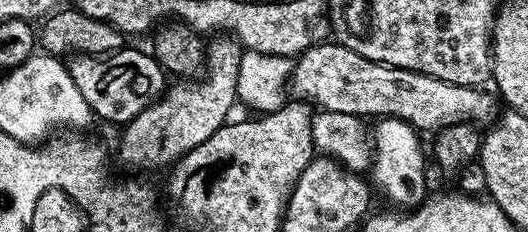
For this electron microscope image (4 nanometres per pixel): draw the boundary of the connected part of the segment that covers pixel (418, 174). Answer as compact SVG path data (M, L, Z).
M383 118L376 124L379 125L373 128L374 187L378 191L380 188L393 203L400 204L400 209L414 210L429 196L429 191L427 192L427 160L423 157L423 144L419 141L420 133L404 120Z

